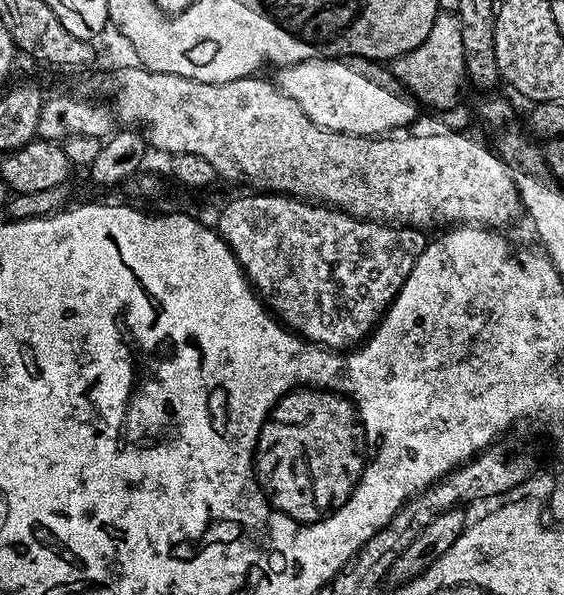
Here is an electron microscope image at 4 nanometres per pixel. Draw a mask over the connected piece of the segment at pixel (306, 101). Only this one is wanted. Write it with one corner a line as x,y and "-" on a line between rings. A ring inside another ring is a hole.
363,56
314,58
284,65
278,72
281,73
275,76
277,87
287,94
287,98
295,98
295,102
299,102
299,110
303,110
303,114
307,114
307,118
323,130
377,138
382,134
408,129
405,127
417,116
419,101
416,95
404,88
384,63
376,60
367,60

